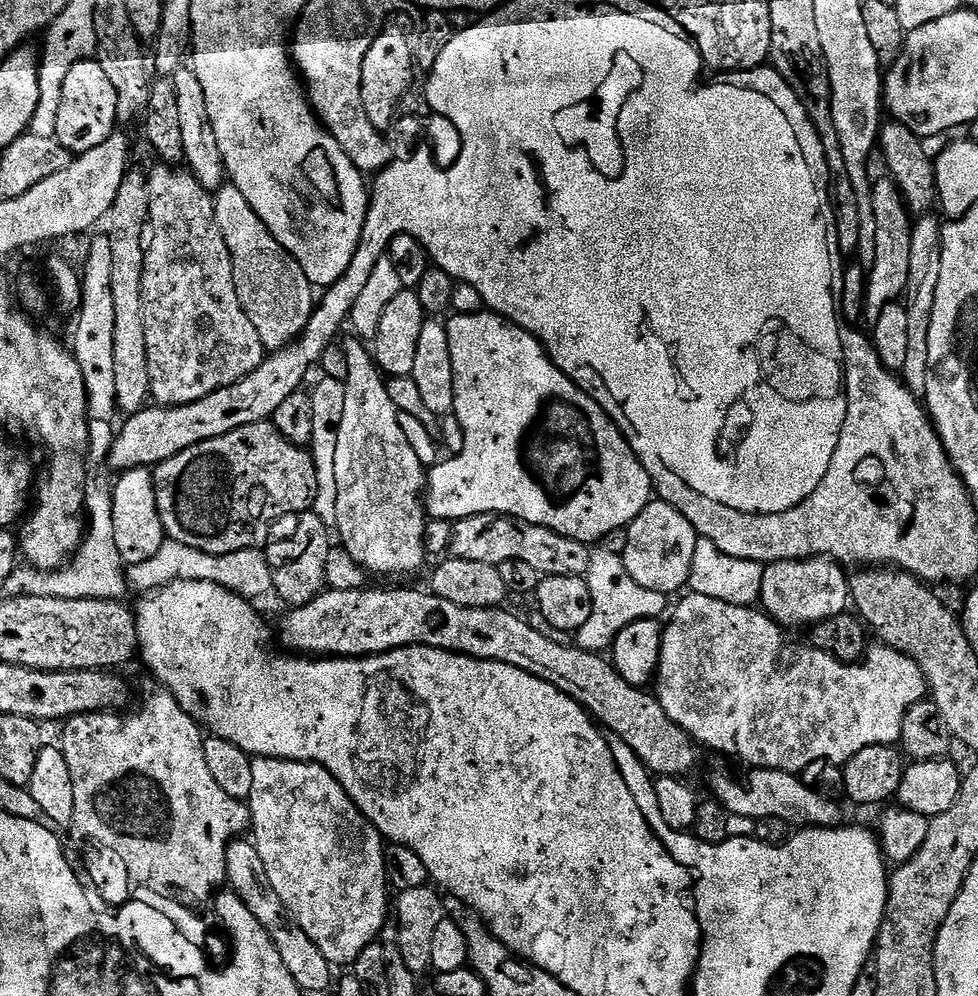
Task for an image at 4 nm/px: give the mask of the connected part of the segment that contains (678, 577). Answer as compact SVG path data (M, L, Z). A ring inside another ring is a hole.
M653 498L626 529L622 557L630 577L648 590L672 594L688 588L690 566L694 566L696 527L677 510L659 498Z

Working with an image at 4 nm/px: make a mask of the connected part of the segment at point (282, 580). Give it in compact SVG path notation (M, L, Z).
M316 510L299 513L292 536L286 537L285 540L273 539L266 548L268 568L272 572L272 592L280 595L292 608L301 608L310 603L326 588L324 579L330 541L328 528L320 516L323 515Z

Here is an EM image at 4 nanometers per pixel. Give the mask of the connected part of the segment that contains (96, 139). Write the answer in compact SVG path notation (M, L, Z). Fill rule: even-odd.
M99 60L78 61L70 66L66 80L62 82L61 102L58 107L57 128L54 140L61 149L79 154L100 146L117 129L118 94L106 78Z

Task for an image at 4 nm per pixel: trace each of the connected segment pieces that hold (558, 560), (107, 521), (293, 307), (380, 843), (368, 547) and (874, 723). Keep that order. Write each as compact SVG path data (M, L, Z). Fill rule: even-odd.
M497 512L478 514L462 518L452 525L450 552L455 559L470 562L486 562L505 566L517 560L528 568L546 576L584 576L590 563L589 545L574 538L566 538L557 532L534 526L525 520L514 520L510 516L499 516Z
M89 499L86 512L90 523L86 535L71 557L72 564L65 563L55 570L35 566L16 566L2 585L3 595L33 596L34 598L66 598L67 600L120 600L126 592L126 565L118 554L114 542L114 520L111 499Z
M225 186L215 193L216 225L232 259L234 286L238 302L254 324L265 349L285 348L304 332L314 307L314 285L306 278L302 266L270 234L254 214L250 202L238 189Z
M256 758L252 761L252 774L254 784L250 786L250 794L247 798L248 814L250 817L250 836L258 850L258 858L262 858L262 866L266 870L266 878L274 890L274 894L284 903L284 908L289 916L304 933L311 938L314 946L318 948L333 966L339 964L351 965L366 950L366 946L377 943L378 937L386 927L386 921L390 916L390 885L386 866L384 865L384 849L386 841L380 835L380 831L368 821L358 810L358 806L344 792L344 787L337 782L321 764L307 764L297 760L266 760Z
M351 338L344 344L344 368L342 373L344 389L346 390L346 404L342 406L342 422L338 430L338 442L336 443L336 453L334 454L334 482L338 482L338 506L334 509L336 516L336 528L340 531L339 543L358 562L364 571L369 574L377 572L380 576L396 576L399 572L416 572L424 564L424 554L426 555L424 527L426 523L426 466L414 454L410 447L410 442L406 442L406 434L402 434L402 426L398 426L398 414L400 409L394 406L394 402L388 393L388 386L385 377L382 375L380 367L372 359L372 353L366 347L365 341L360 338Z
M692 592L691 594L685 595L680 605L676 609L671 609L670 615L672 614L672 621L669 624L665 623L662 628L662 646L660 647L660 661L656 667L656 674L654 677L654 685L656 684L656 689L654 689L654 695L657 700L659 700L662 710L666 713L676 725L682 729L683 732L688 733L692 737L693 741L697 745L705 744L708 748L713 748L716 752L729 752L730 755L736 756L740 755L742 759L748 763L748 766L752 768L773 768L779 772L791 772L793 774L804 774L811 764L816 764L819 760L829 760L830 763L836 764L836 766L842 766L850 758L854 758L854 754L858 754L858 750L866 750L866 746L878 746L879 744L891 744L895 745L900 738L900 731L902 730L902 722L906 718L906 710L910 710L910 706L914 706L919 702L919 700L925 699L926 693L929 691L929 686L927 681L924 680L924 675L922 670L918 666L918 662L914 662L906 654L902 654L898 650L893 648L885 648L883 646L875 646L876 648L869 647L867 649L866 655L859 662L854 664L845 664L842 660L835 660L828 652L823 652L821 648L815 646L807 646L808 648L788 648L788 644L784 641L784 636L782 633L781 625L777 624L771 616L767 614L759 614L760 616L752 616L754 614L752 608L739 608L733 604L727 604L726 602L718 602L714 598L706 598L706 594L698 594L697 592Z

